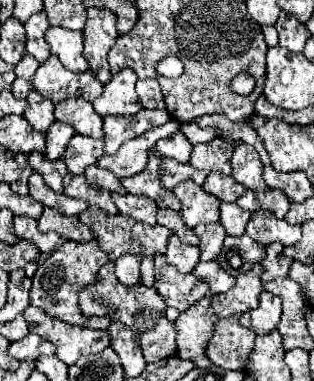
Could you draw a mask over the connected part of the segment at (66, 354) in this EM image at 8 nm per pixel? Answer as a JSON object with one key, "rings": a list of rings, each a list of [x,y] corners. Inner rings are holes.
{"rings":[[[28,307],[24,311],[24,317],[28,321],[28,331],[54,343],[56,357],[66,365],[74,365],[84,355],[100,353],[110,343],[108,331],[86,329],[86,327],[52,319],[38,307]]]}

